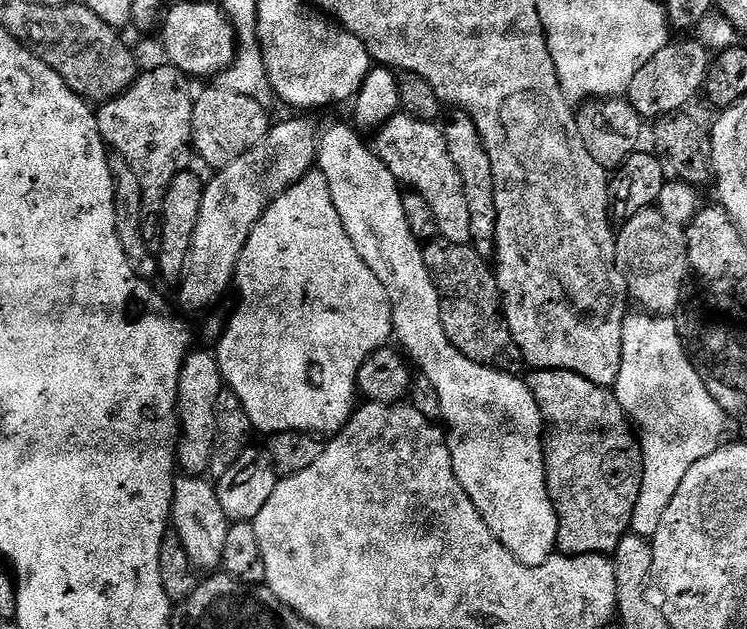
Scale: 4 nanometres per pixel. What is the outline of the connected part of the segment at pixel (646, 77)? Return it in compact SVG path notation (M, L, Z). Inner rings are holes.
M696 40L668 43L665 48L658 50L658 54L654 54L654 58L650 58L650 62L646 62L646 66L642 66L642 70L638 70L638 74L634 74L634 82L630 82L626 99L634 106L634 110L638 110L638 114L645 118L670 116L687 109L687 104L699 92L701 95L714 56L707 44Z

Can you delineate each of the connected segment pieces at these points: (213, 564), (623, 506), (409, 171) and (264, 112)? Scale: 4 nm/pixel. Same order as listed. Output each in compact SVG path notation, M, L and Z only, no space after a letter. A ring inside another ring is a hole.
M187 474L177 479L170 524L175 535L180 537L180 545L186 550L193 568L216 570L223 565L230 522L222 510L222 502L218 502L216 484L211 479Z
M541 368L529 373L526 383L538 402L546 429L543 435L544 473L560 527L557 549L566 556L615 553L624 536L629 535L634 506L642 487L644 464L637 433L612 388L603 388L578 374L557 368Z
M397 114L379 129L377 136L378 140L374 143L377 156L403 187L424 196L431 203L439 235L452 244L469 245L472 235L474 236L469 203L460 172L450 158L443 127L437 126L431 120Z
M208 86L204 93L195 97L194 122L192 123L192 143L197 157L200 156L212 167L219 170L230 166L238 158L266 138L270 121L268 122L269 109L244 94L222 90Z

